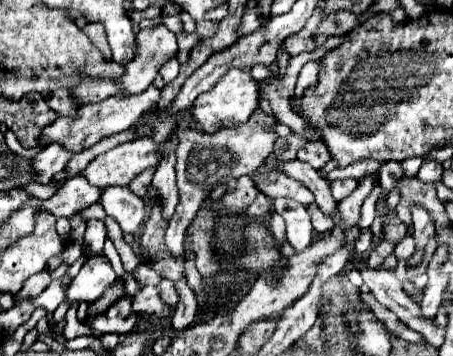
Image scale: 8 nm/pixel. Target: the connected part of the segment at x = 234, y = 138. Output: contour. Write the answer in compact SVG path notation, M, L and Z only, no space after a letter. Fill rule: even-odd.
M257 111L257 113L253 113L253 117L247 123L243 123L235 129L219 129L217 133L207 135L207 133L199 133L195 129L189 129L189 127L177 127L169 135L167 141L177 139L175 171L177 171L177 187L179 187L179 205L177 205L175 215L171 217L169 227L165 231L165 245L167 245L167 251L175 259L183 257L185 231L191 225L191 221L193 221L195 213L199 211L199 207L203 205L203 201L207 199L207 195L213 189L217 189L219 185L229 183L231 179L239 179L241 175L253 173L265 161L265 157L273 151L273 143L277 139L277 135L269 133L267 129L257 127L255 121L275 123L265 113Z

